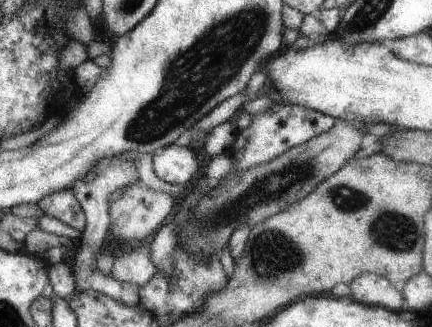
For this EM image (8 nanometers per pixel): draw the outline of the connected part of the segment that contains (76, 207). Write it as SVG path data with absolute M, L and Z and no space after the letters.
M67 188L63 191L46 195L39 201L37 206L46 215L55 217L80 232L86 228L86 223L88 222L87 214L74 188Z

